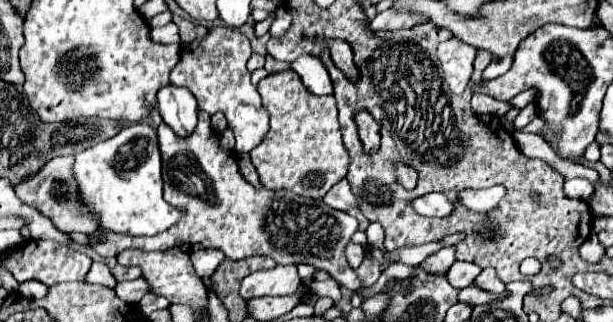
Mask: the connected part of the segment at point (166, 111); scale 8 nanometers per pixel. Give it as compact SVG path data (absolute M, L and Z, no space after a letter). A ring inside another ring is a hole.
M165 86L157 92L157 108L167 126L173 128L177 136L187 136L197 126L197 102L187 88Z

